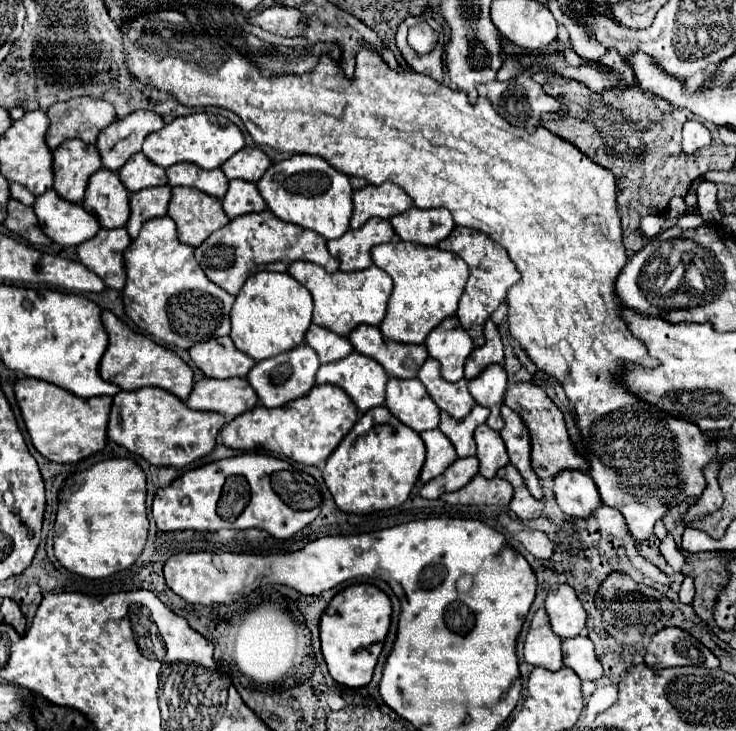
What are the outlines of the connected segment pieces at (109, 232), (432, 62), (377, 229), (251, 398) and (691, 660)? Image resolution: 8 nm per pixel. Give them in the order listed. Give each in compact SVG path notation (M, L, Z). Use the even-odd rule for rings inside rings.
M125 227L101 229L93 239L77 247L79 261L93 269L107 287L123 289L127 281L125 273L125 249L131 245L131 237Z
M403 21L397 29L397 47L403 55L403 59L407 61L407 65L417 71L417 73L425 73L437 81L443 81L443 47L437 45L433 51L429 53L417 53L409 43L407 43L407 31L409 31L409 23L411 21Z
M369 219L359 229L347 229L339 239L327 241L329 253L341 261L341 271L361 271L371 265L371 247L395 235L387 219Z
M201 379L195 383L187 405L197 411L215 411L227 419L235 419L245 411L251 411L259 403L253 387L247 379Z
M667 627L651 639L645 653L645 663L651 669L687 665L719 669L719 659L697 637L679 627Z

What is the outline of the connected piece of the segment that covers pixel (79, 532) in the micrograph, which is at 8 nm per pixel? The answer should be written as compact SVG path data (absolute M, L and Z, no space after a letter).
M107 459L107 461L99 461L97 465L81 473L81 485L63 489L59 493L59 511L53 531L55 531L55 539L53 539L55 557L71 573L89 579L101 579L117 571L129 569L141 555L149 531L143 469L131 459Z

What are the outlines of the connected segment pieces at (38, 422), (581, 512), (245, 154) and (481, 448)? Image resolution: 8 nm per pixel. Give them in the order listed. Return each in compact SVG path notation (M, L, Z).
M19 379L15 383L15 397L21 407L33 447L55 463L77 463L101 451L107 443L107 423L111 413L111 397L93 397L91 401L75 397L53 383L41 379Z
M565 471L553 479L555 501L567 515L587 519L595 509L603 507L595 481L581 471Z
M243 147L237 151L227 163L223 163L223 173L229 179L243 179L243 181L259 181L263 173L271 167L269 157L257 147Z
M479 425L475 429L475 443L477 443L477 459L481 463L479 475L487 479L495 477L497 471L509 463L509 455L501 435L487 425Z

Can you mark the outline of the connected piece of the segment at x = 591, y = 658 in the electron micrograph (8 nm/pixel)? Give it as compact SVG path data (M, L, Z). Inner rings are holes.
M571 637L563 641L563 663L571 667L581 679L597 681L603 675L603 667L595 655L589 637Z

